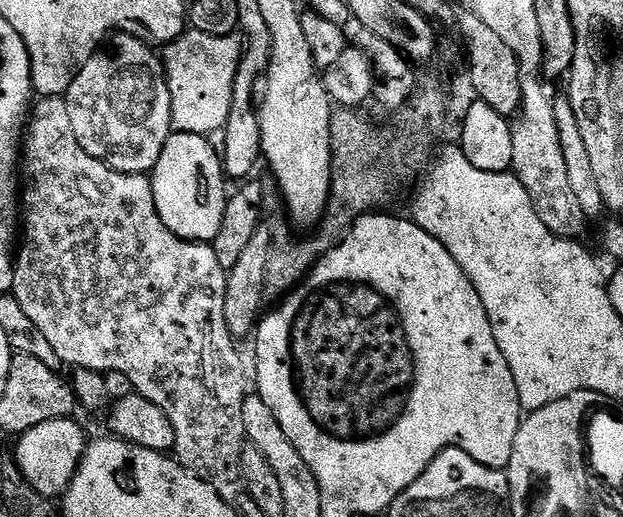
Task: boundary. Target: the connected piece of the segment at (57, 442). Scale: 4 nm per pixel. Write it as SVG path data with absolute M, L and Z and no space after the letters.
M73 417L44 420L44 424L36 424L36 428L26 430L17 439L18 467L24 472L28 484L40 492L40 496L51 500L61 499L69 488L74 473L78 471L82 453L88 445L88 437L74 421Z

